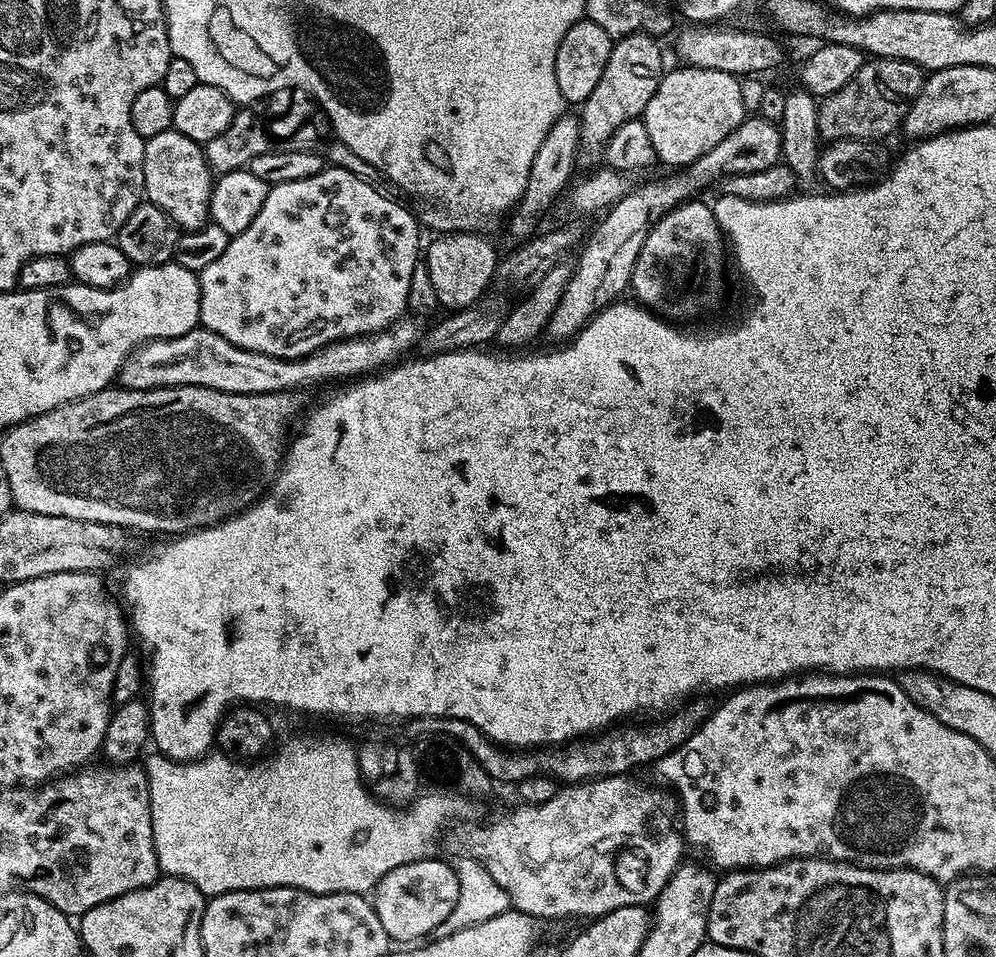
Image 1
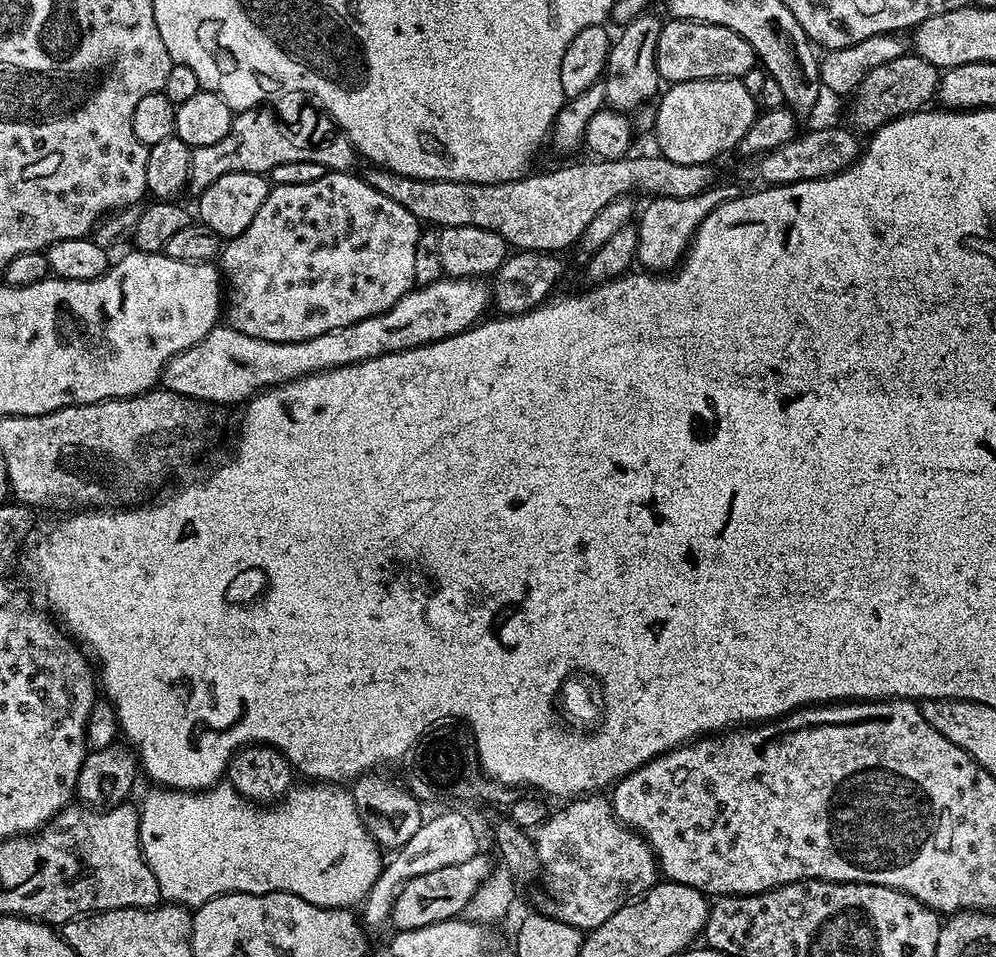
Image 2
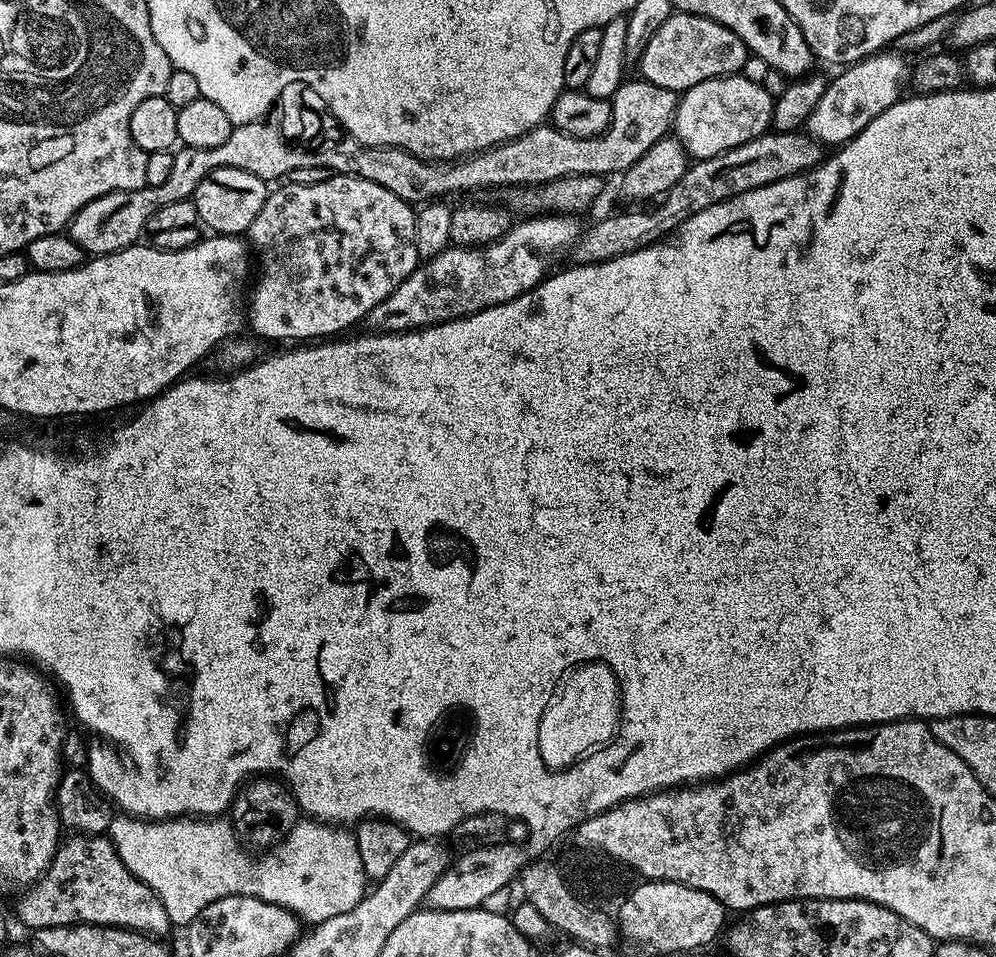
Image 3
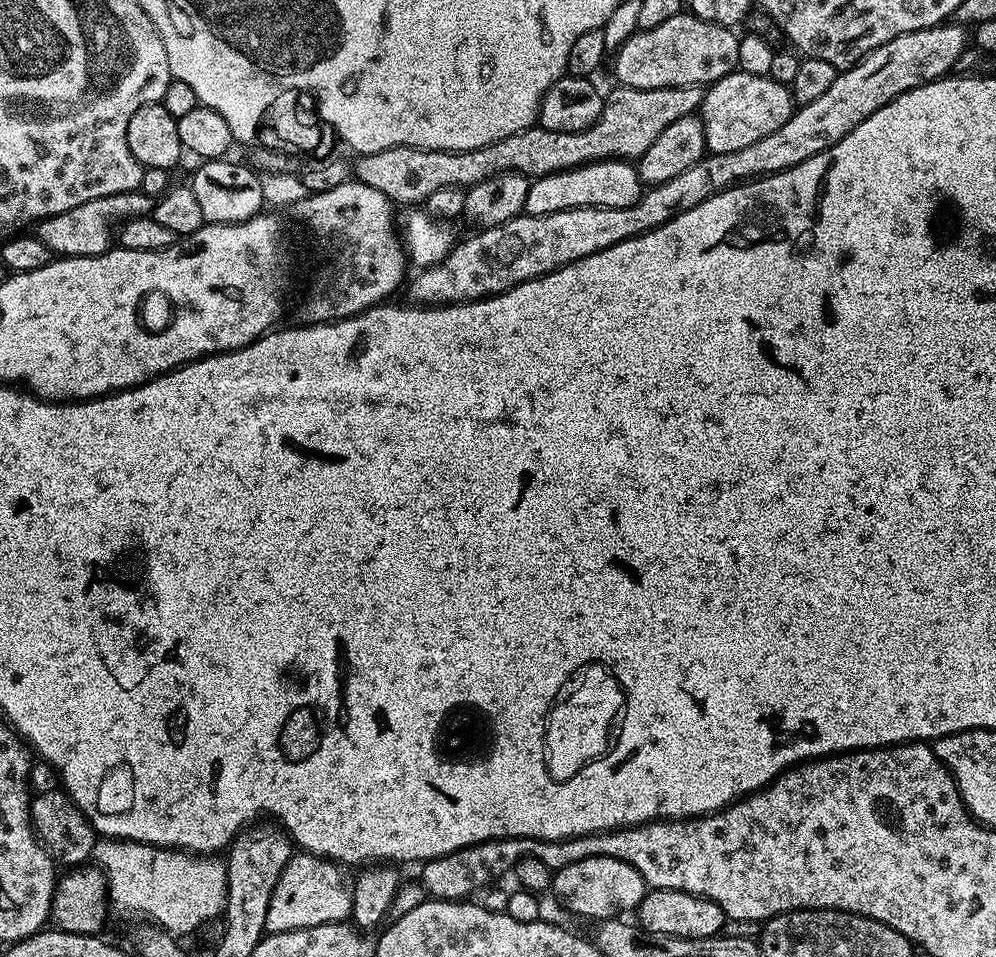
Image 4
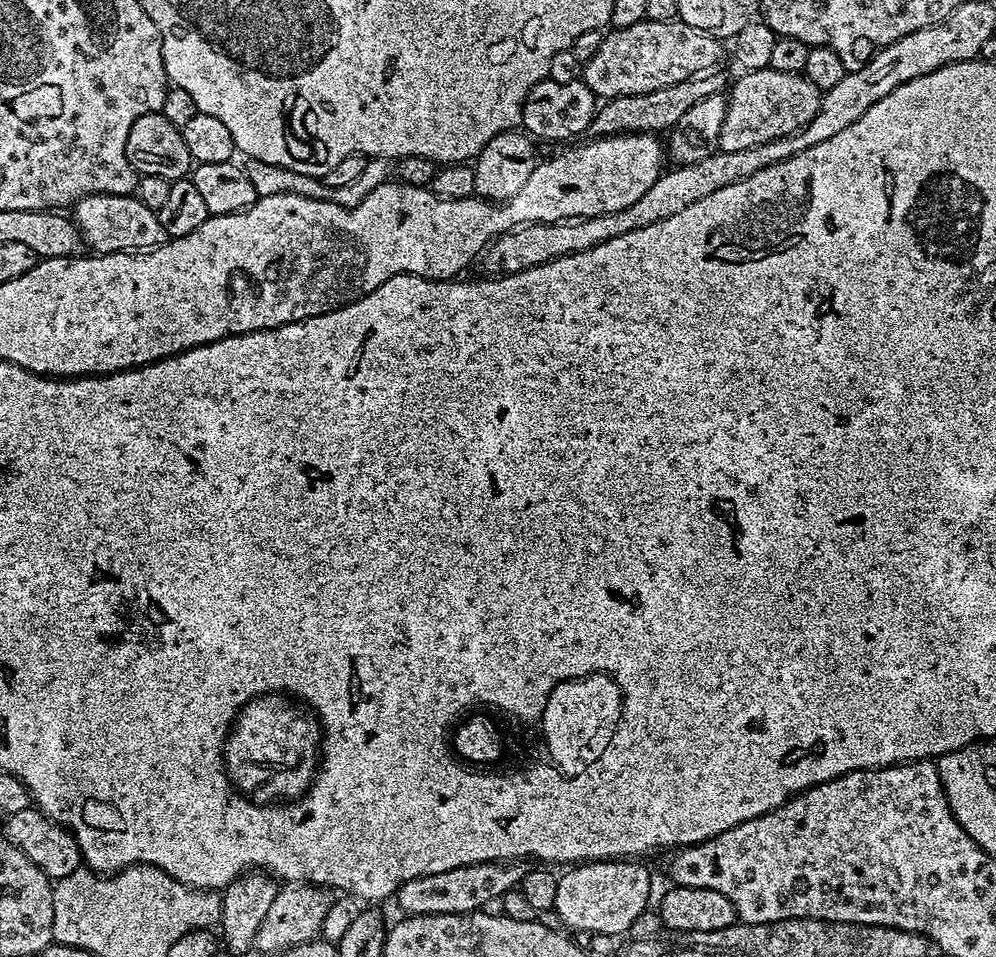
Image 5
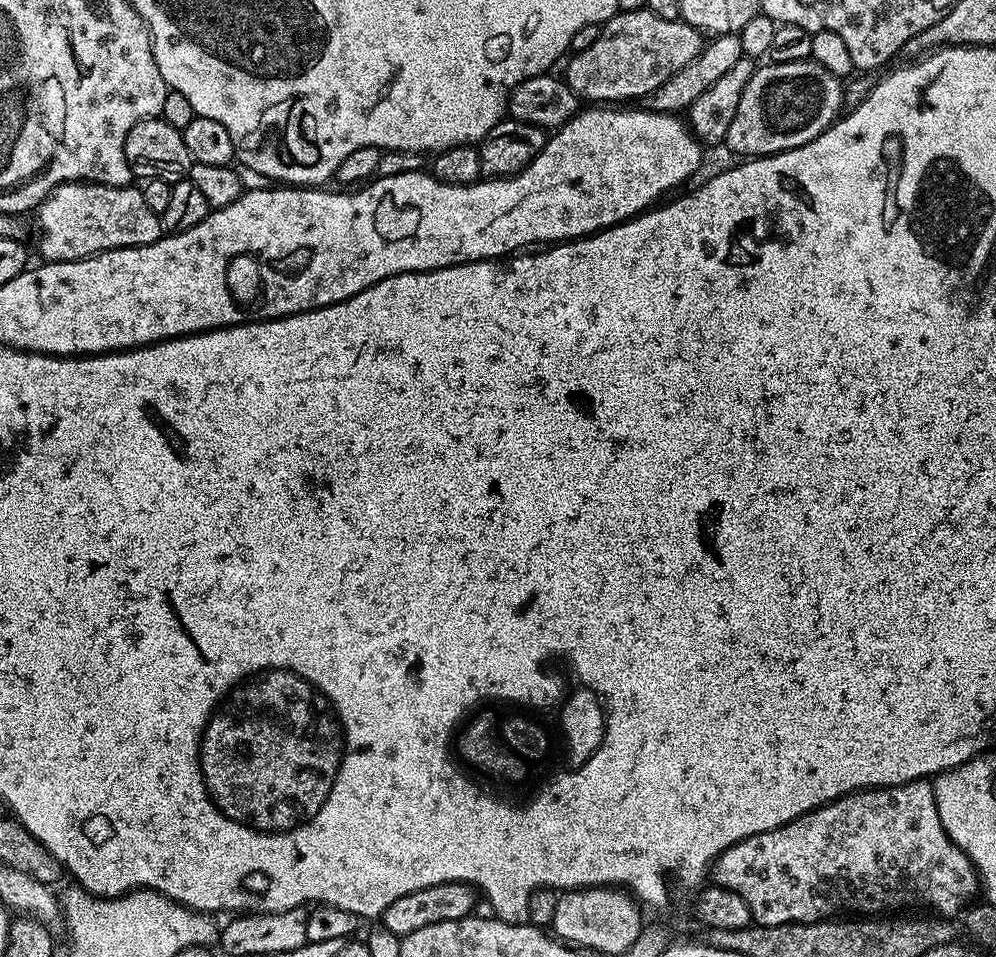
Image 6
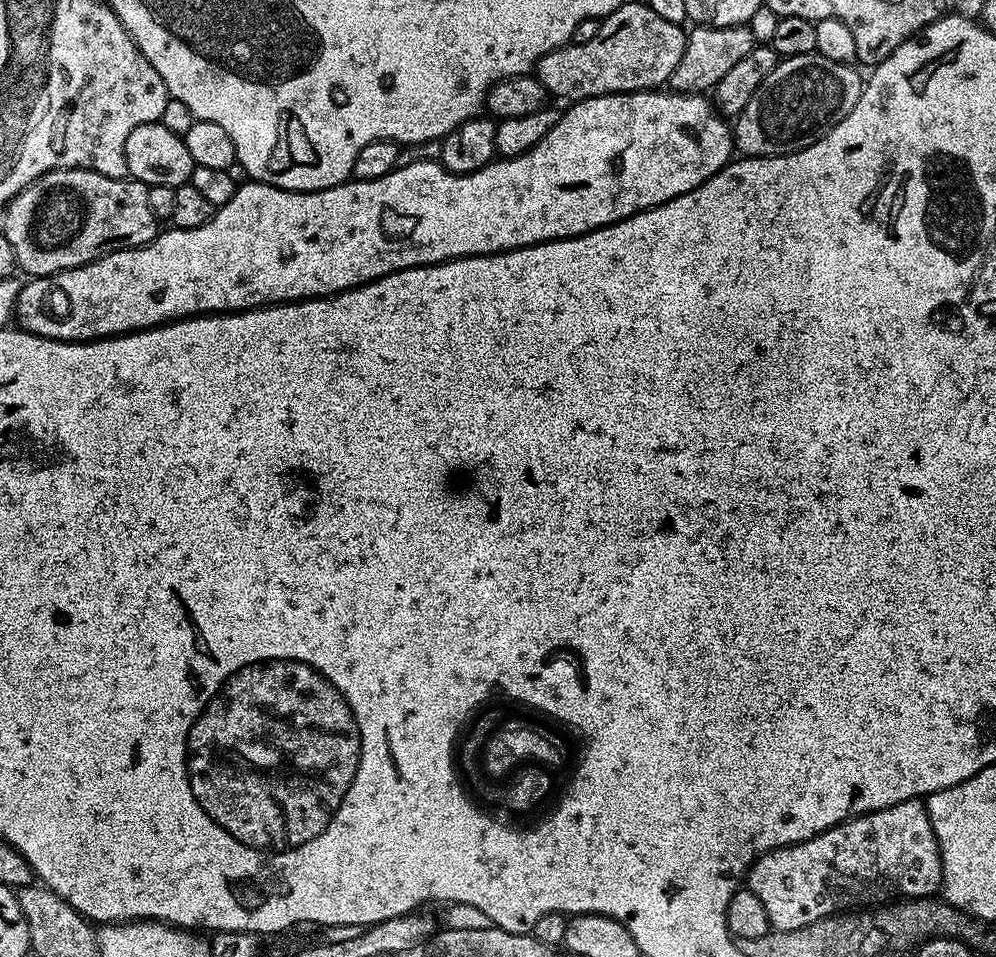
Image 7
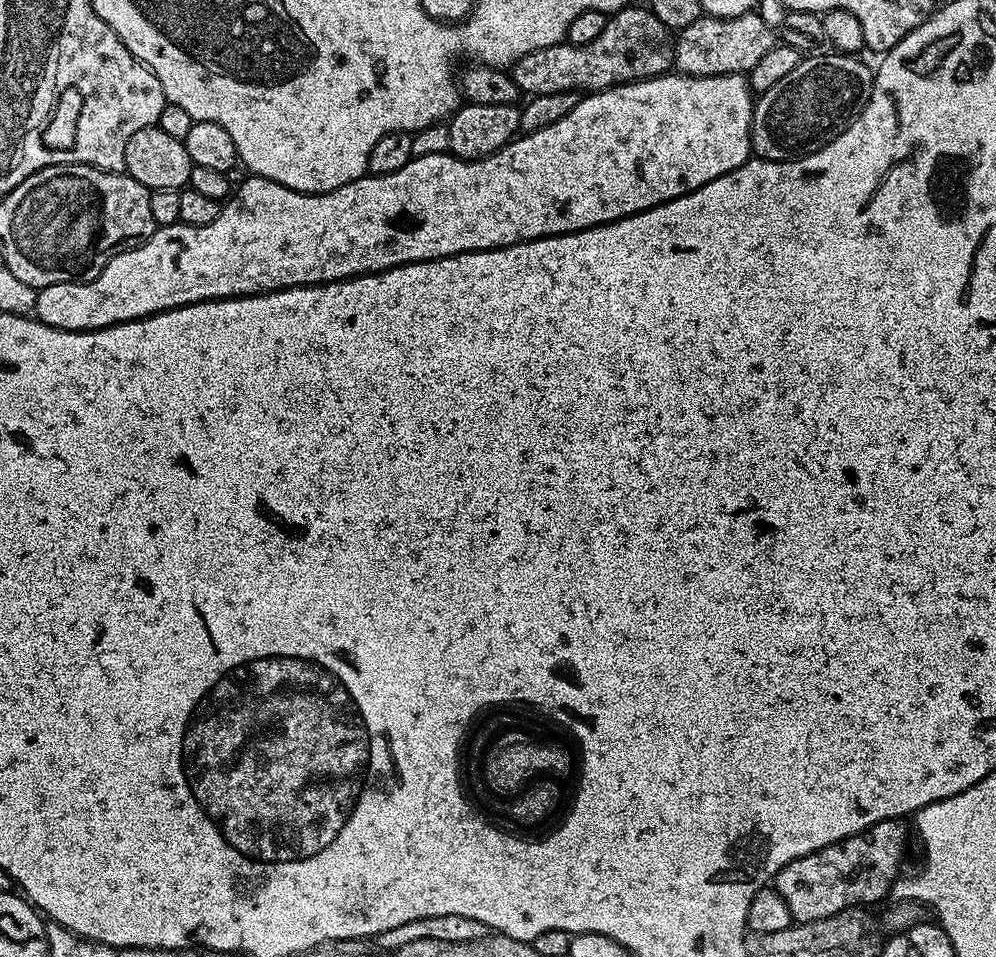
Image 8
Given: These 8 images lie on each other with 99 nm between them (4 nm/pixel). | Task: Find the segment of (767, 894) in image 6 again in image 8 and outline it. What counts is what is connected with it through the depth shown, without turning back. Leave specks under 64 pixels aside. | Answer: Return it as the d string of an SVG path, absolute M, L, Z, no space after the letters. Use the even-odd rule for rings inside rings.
M883 820L870 826L857 836L839 840L837 844L826 846L806 858L798 858L779 872L774 887L782 898L786 898L786 906L790 906L790 914L796 924L814 922L818 918L826 918L838 914L847 908L872 906L885 895L891 893L893 884L901 875L900 863L904 860L904 851L908 848L908 832L900 820Z

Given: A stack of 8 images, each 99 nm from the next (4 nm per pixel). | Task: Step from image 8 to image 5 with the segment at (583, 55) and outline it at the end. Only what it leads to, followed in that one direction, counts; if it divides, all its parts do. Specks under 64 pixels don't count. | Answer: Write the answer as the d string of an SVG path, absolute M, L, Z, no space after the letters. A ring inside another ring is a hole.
M642 19L625 28L612 28L605 35L602 46L598 46L594 58L583 65L582 81L597 98L629 96L630 94L650 94L650 90L662 90L662 86L670 86L674 82L688 80L701 72L711 72L720 60L720 44L713 33L703 32L687 25L682 19L670 20Z

